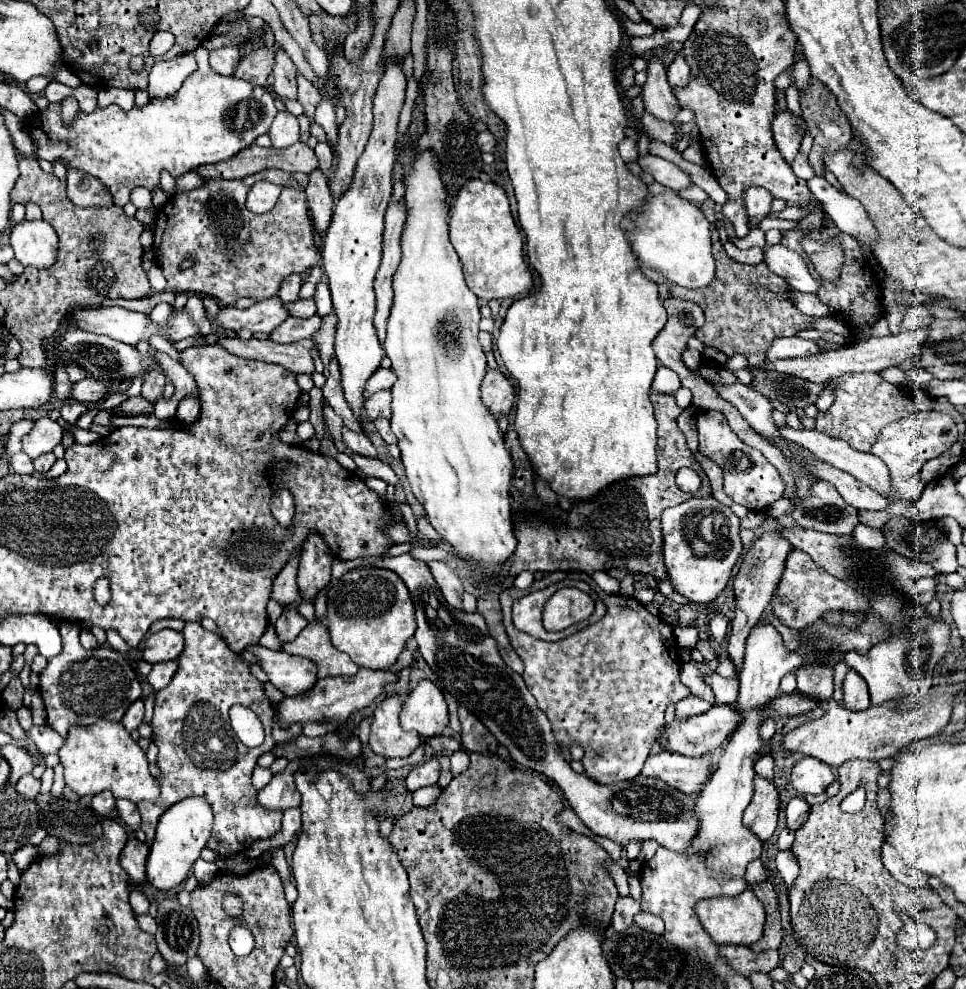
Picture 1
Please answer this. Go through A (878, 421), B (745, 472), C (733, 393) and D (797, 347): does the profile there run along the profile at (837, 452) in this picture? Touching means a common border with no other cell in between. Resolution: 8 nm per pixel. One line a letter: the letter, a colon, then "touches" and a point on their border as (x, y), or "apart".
A: touches (842, 439)
B: apart
C: touches (779, 432)
D: apart

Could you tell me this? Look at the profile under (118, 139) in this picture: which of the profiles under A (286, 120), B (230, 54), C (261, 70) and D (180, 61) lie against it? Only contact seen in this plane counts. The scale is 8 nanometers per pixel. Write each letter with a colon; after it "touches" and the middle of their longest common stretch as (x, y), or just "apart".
A: touches (271, 122)
B: touches (214, 70)
C: touches (250, 82)
D: touches (183, 81)

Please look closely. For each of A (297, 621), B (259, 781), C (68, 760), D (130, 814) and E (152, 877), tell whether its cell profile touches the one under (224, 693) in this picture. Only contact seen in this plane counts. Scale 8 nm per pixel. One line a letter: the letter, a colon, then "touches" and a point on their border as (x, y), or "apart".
A: apart
B: touches (251, 779)
C: touches (158, 793)
D: touches (140, 815)
E: touches (178, 802)

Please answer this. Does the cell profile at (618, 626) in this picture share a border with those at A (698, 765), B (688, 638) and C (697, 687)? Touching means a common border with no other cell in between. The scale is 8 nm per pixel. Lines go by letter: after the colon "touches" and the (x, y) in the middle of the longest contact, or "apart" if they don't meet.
A: touches (645, 761)
B: touches (675, 639)
C: touches (681, 681)

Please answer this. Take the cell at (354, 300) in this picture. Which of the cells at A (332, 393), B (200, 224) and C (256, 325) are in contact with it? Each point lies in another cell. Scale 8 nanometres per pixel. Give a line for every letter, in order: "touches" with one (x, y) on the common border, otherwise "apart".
A: touches (344, 396)
B: touches (321, 255)
C: apart

